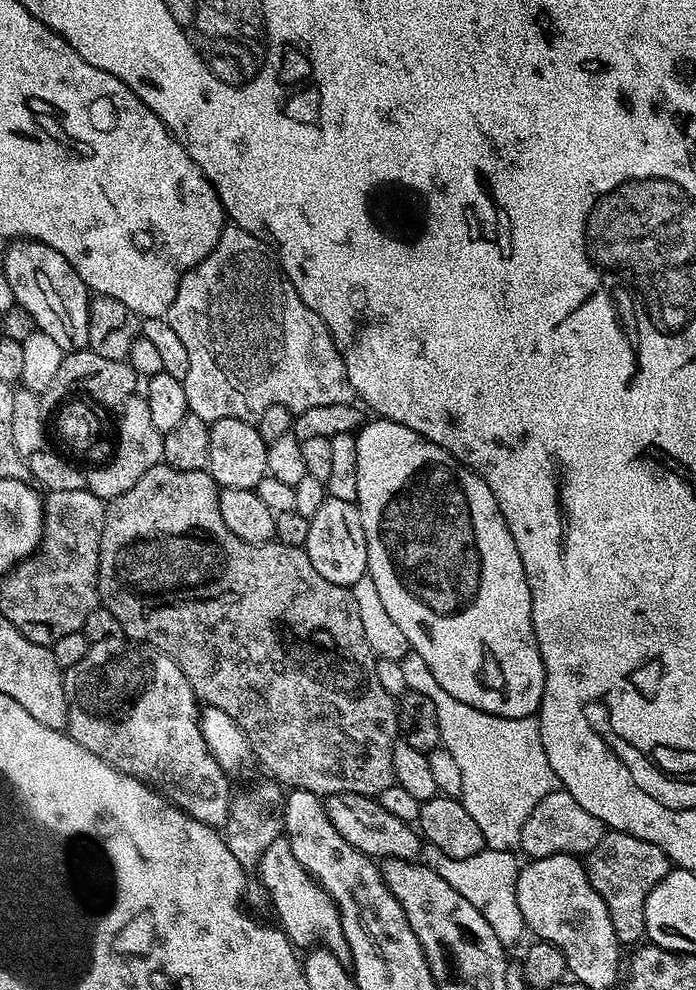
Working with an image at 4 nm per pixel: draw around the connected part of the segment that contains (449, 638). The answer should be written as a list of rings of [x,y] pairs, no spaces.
[[[379,418],[369,419],[360,431],[355,433],[355,438],[358,446],[358,494],[355,505],[360,509],[362,530],[366,530],[367,575],[372,576],[382,603],[394,620],[394,626],[398,626],[402,634],[406,634],[411,651],[422,654],[438,686],[442,686],[446,694],[458,698],[458,702],[466,702],[466,706],[474,706],[486,714],[494,714],[502,718],[536,716],[540,711],[544,693],[544,663],[532,625],[530,586],[526,582],[526,570],[522,566],[518,546],[514,546],[514,538],[498,510],[498,502],[490,486],[486,486],[486,482],[478,473],[472,471],[468,465],[455,460],[442,446],[422,438],[422,434],[398,422]]]

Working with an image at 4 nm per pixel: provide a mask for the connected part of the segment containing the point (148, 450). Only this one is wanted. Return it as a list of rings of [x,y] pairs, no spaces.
[[[137,394],[126,398],[126,402],[118,409],[118,431],[116,434],[116,451],[107,464],[92,466],[86,472],[86,487],[99,500],[110,501],[126,494],[146,470],[161,463],[164,458],[164,433],[155,428],[150,414],[147,395]]]

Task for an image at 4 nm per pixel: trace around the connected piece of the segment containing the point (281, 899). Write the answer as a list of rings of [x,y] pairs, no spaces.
[[[281,834],[274,842],[270,842],[270,846],[266,846],[266,854],[262,854],[260,859],[259,876],[272,899],[272,908],[280,919],[279,927],[293,945],[308,944],[307,946],[329,948],[340,960],[351,961],[352,955],[346,934],[342,934],[340,912],[336,909],[335,902],[328,897],[323,886],[301,866],[298,858],[294,858],[287,836]]]

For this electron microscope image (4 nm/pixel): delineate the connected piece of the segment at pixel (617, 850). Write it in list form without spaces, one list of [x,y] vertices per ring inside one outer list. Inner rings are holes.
[[[608,830],[602,842],[587,852],[586,867],[590,886],[602,894],[602,902],[606,902],[606,910],[610,910],[610,923],[614,925],[614,934],[621,945],[639,945],[645,939],[646,898],[650,898],[650,890],[654,890],[654,886],[658,886],[670,871],[668,855],[654,846],[654,842]]]

